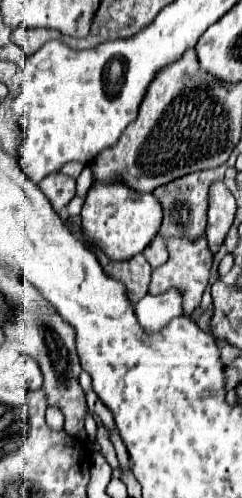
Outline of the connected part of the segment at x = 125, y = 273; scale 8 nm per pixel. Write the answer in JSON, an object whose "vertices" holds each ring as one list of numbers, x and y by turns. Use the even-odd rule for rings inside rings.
{"vertices":[[96,250,96,256,104,268,104,272,110,278,122,280,128,288,128,298,136,304,140,298,144,298,148,294,148,284,150,284,150,264,146,262,146,258,142,254,136,254,130,260,124,262,116,262,110,260,106,254,102,254,100,250]]}

